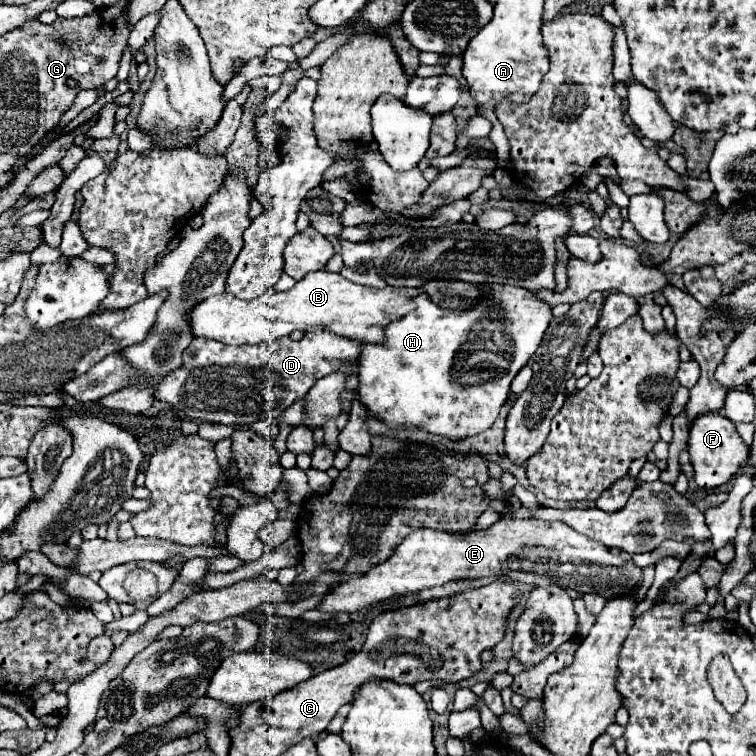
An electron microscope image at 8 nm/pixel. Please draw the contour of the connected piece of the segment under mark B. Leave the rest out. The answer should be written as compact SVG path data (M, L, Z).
M326 270L310 272L302 280L294 284L294 288L286 292L262 294L256 300L240 300L234 294L222 292L218 296L206 298L200 302L192 314L192 334L204 336L212 340L220 340L226 344L256 344L268 342L282 336L288 336L294 330L308 328L328 328L340 336L360 340L360 342L384 342L384 328L392 320L406 316L414 310L412 298L418 294L428 294L432 302L450 310L466 310L478 302L478 294L482 292L480 284L462 282L462 280L430 280L424 282L422 288L394 288L386 286L384 290L354 284L340 274L330 274Z

